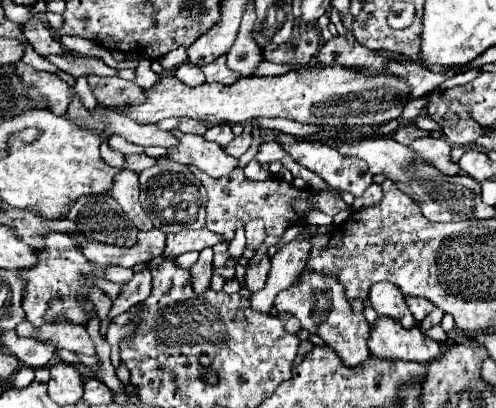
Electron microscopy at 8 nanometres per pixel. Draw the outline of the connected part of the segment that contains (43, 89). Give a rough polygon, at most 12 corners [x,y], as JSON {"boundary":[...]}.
{"boundary":[[16,63],[30,97],[48,97],[54,115],[66,115],[72,87],[54,73]]}

